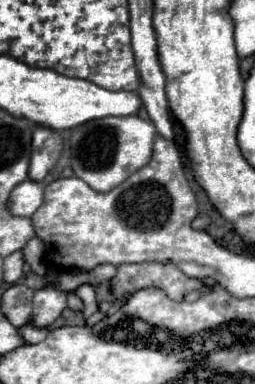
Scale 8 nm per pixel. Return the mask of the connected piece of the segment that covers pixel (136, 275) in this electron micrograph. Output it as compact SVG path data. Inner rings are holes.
M136 263L136 265L120 265L116 277L112 279L112 289L118 299L130 297L132 293L146 289L146 287L158 287L166 291L166 295L174 301L182 301L182 297L188 291L202 289L204 283L192 277L186 277L176 265L172 263Z

